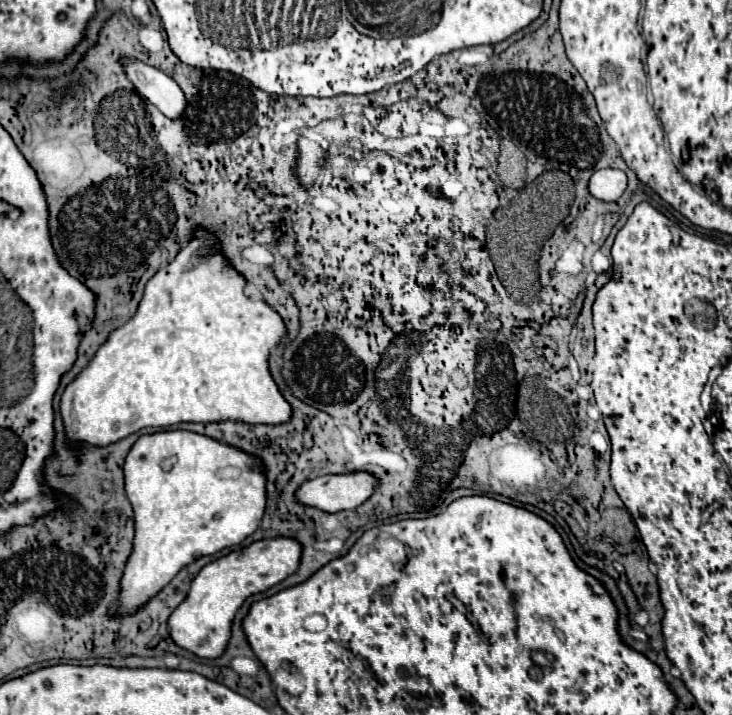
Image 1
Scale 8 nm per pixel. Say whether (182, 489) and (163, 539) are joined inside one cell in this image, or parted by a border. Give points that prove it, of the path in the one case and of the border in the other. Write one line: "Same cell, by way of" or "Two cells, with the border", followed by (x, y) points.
Same cell, by way of (161, 531)

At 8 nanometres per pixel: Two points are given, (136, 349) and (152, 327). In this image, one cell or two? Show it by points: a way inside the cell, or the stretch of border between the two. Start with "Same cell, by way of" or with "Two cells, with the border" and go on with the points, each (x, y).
Same cell, by way of (141, 336)

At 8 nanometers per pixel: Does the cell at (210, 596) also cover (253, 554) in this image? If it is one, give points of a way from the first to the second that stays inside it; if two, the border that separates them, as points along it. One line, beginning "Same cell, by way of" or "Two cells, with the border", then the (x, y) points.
Same cell, by way of (237, 572)

